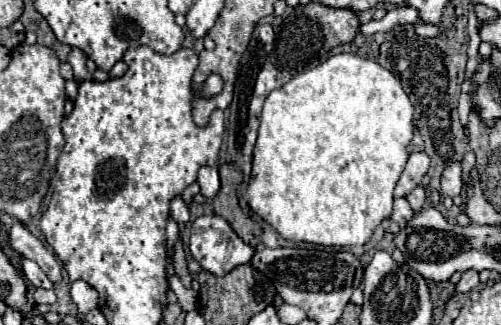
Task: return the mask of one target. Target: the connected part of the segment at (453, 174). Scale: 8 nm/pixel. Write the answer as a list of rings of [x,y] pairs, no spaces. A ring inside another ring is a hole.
[[[453,162],[445,168],[443,176],[441,176],[441,196],[459,196],[463,188],[463,180],[461,180],[461,164]]]

